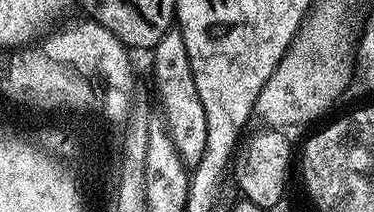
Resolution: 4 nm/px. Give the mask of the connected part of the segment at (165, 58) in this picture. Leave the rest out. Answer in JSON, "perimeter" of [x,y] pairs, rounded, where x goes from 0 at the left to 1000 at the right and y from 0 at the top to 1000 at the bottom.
{"perimeter":[[[460,132],[420,189],[398,269],[414,288],[414,396],[436,453],[436,552],[447,571],[473,717],[505,792],[519,792],[548,708],[548,509],[527,453],[527,396],[516,396],[516,321],[505,302],[505,245],[495,245],[495,170]]]}

